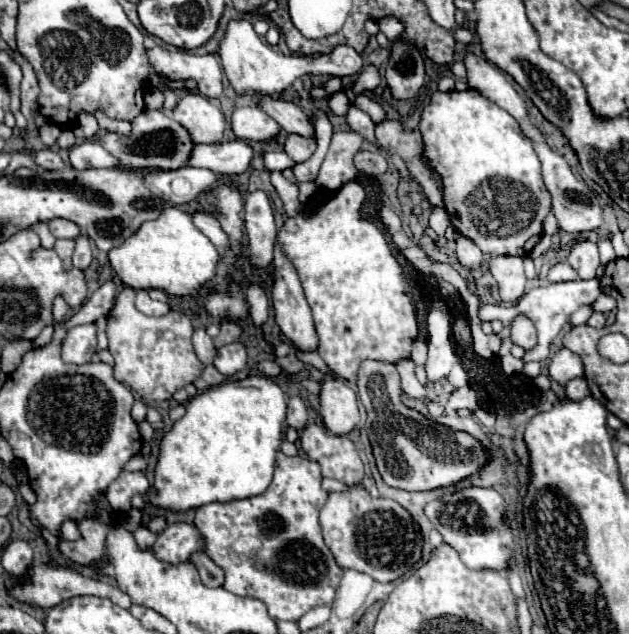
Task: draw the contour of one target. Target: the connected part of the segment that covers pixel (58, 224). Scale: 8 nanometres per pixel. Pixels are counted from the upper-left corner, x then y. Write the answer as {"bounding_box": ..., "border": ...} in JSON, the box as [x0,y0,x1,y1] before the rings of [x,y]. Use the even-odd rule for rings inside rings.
{"bounding_box":[49,218,79,238],"border":[[[53,218],[49,222],[49,230],[55,238],[77,238],[79,236],[79,226],[63,218]]]}

